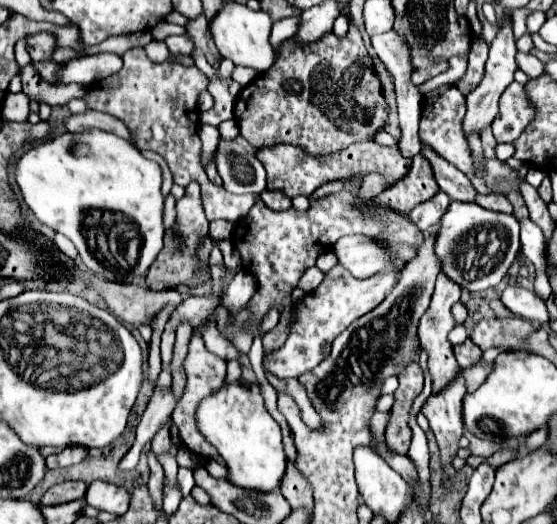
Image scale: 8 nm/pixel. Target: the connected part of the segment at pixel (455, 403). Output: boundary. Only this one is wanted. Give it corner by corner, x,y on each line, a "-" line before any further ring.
460,369
458,375
442,391
432,393
422,407
422,413
430,421
430,427
436,435
436,441
442,453
446,483
448,483
448,477
454,473
450,459
456,455
458,439
464,433
462,419
460,419
464,393
466,393
466,381
464,381
464,369

